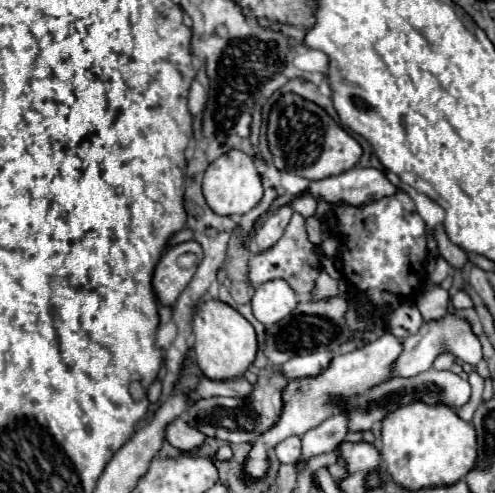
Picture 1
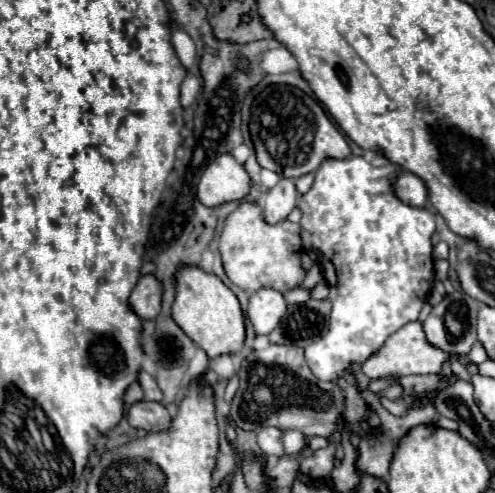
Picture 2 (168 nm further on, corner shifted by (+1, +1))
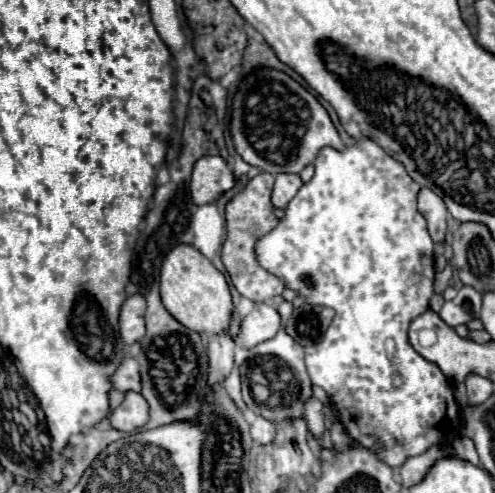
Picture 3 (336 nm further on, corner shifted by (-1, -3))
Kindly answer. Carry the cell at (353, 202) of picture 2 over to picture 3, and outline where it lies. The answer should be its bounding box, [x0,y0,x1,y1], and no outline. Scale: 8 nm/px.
[256,140,460,466]

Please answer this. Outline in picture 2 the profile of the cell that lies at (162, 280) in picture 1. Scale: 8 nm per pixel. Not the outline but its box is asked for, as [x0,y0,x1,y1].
[128,276,160,320]

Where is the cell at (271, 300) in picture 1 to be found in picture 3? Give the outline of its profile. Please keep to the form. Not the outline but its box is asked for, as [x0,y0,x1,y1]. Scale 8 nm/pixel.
[242,302,282,348]

